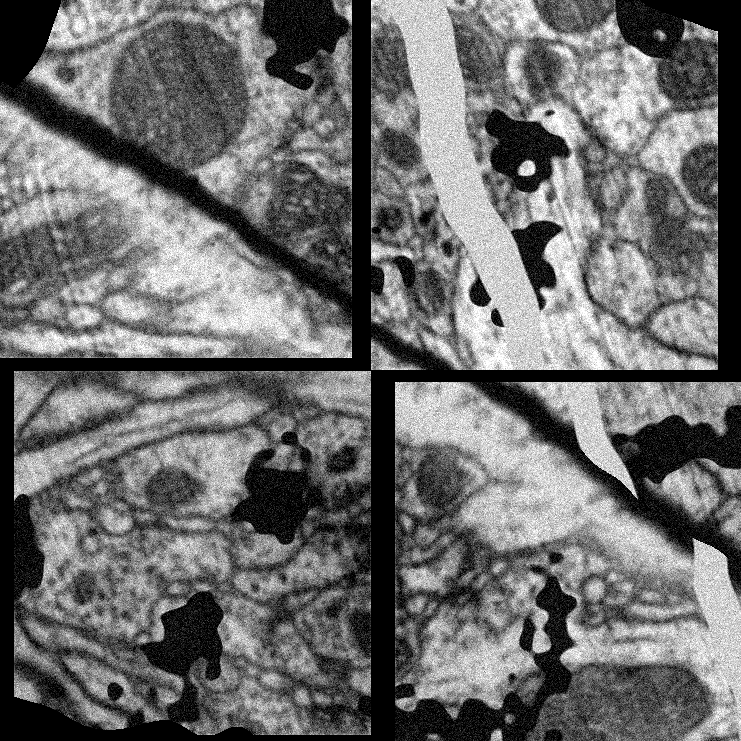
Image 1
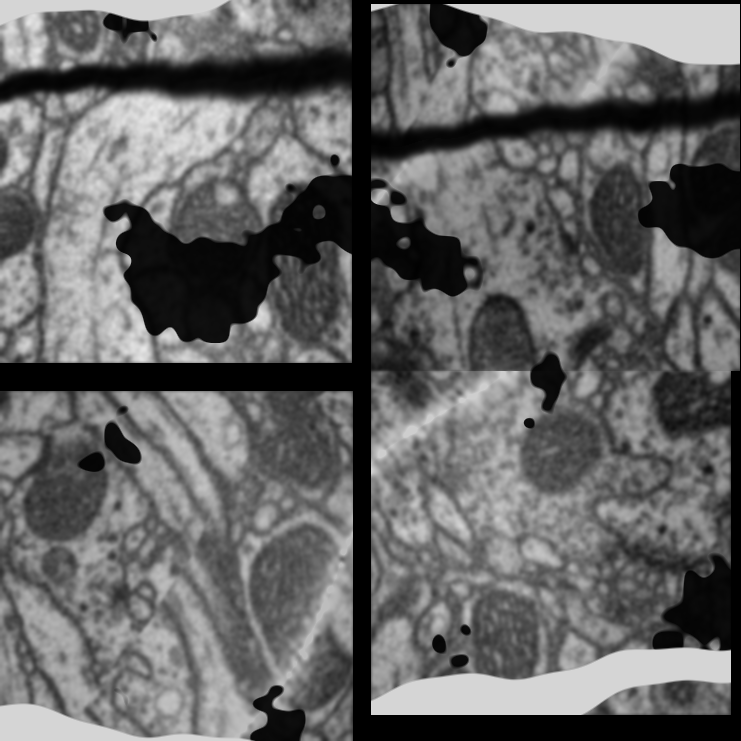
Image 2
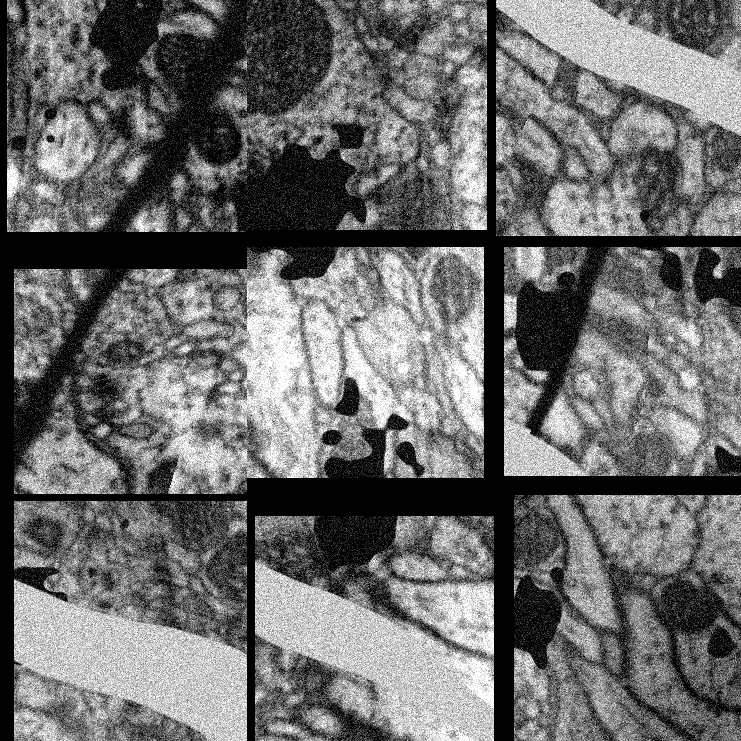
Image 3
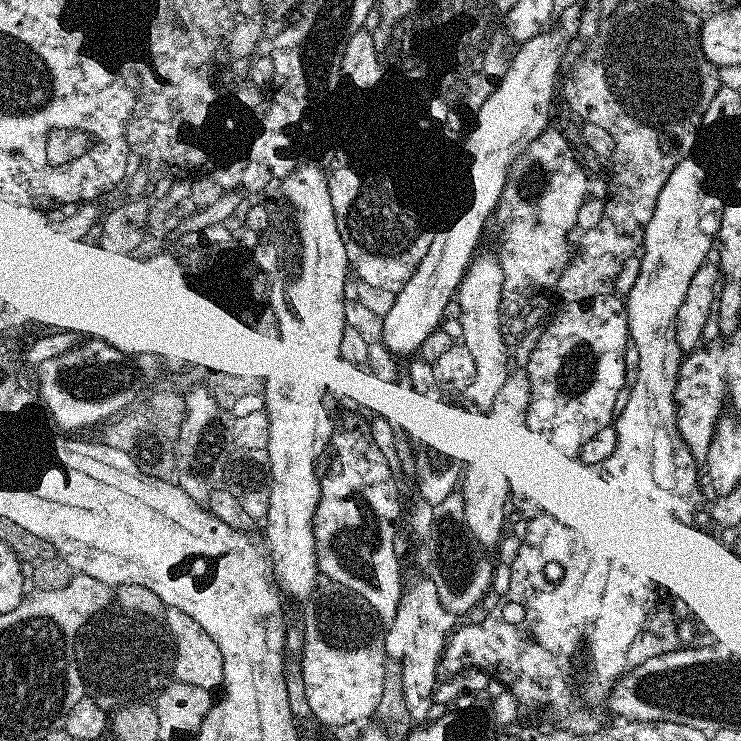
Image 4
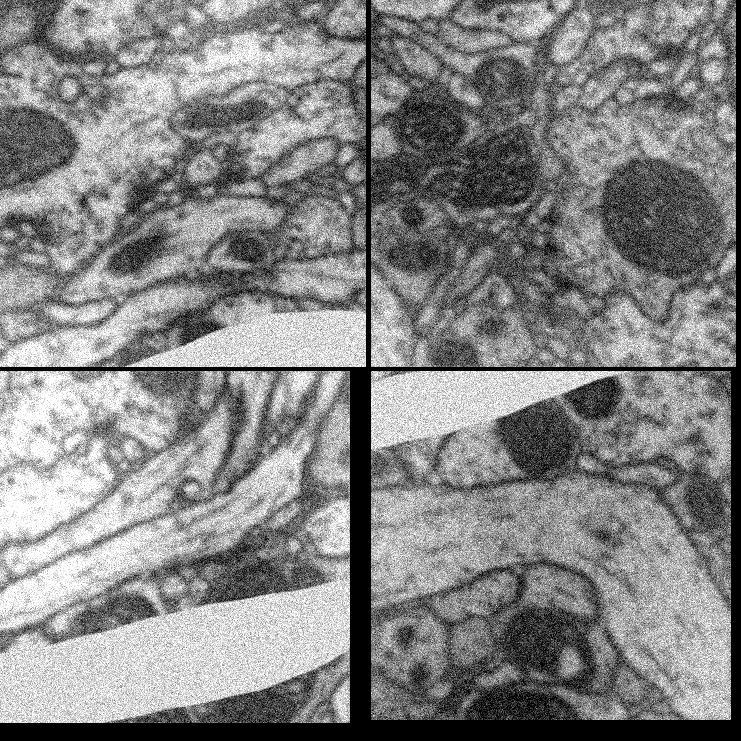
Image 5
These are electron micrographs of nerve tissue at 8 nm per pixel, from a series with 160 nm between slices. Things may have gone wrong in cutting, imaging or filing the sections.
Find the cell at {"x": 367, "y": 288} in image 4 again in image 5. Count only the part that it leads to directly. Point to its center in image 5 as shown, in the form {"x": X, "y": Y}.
{"x": 450, "y": 33}

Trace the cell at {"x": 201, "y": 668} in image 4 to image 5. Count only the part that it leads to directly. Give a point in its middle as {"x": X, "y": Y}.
{"x": 544, "y": 585}

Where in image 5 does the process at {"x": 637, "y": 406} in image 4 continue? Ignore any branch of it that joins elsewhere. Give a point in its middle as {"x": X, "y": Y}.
{"x": 10, "y": 153}

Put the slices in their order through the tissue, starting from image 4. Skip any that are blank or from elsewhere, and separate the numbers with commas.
4, 2, 5, 1, 3

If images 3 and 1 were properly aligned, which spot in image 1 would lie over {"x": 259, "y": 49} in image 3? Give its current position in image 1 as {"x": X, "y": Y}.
{"x": 184, "y": 99}

